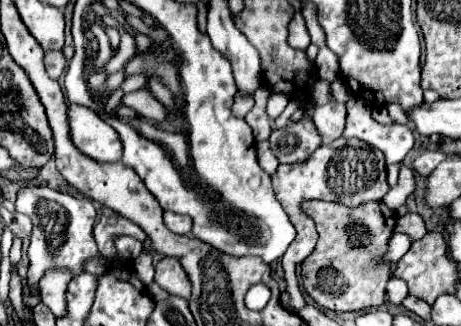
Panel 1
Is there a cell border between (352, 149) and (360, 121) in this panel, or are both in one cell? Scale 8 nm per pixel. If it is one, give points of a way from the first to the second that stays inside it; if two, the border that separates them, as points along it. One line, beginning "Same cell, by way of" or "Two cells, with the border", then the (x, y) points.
Two cells, with the border (343, 135), (347, 138), (353, 137), (362, 140), (364, 143), (370, 144), (372, 147), (378, 148), (385, 155), (386, 165)

